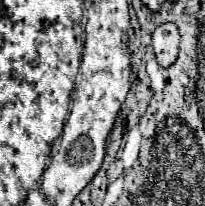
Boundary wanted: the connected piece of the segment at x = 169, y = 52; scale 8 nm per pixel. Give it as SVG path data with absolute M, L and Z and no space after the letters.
M160 24L152 34L152 46L156 54L156 62L164 68L172 66L178 58L178 28L174 24Z

